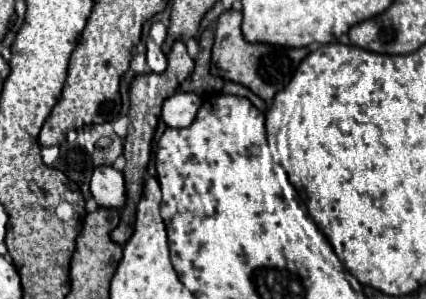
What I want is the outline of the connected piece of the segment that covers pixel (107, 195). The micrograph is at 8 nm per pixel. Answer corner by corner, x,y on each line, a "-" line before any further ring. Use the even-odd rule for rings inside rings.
106,165
96,167
96,171
92,173
90,191
100,207
112,207
112,209
124,207
124,199
126,199
124,177
114,167
106,167

